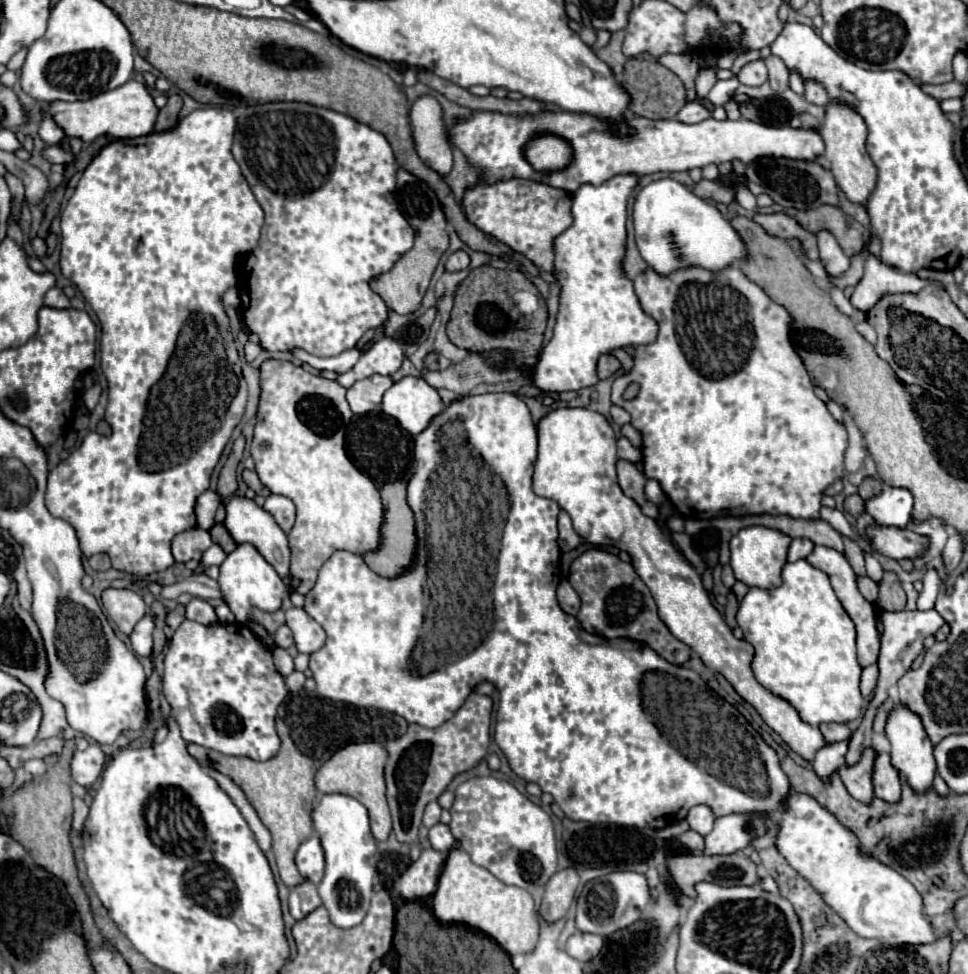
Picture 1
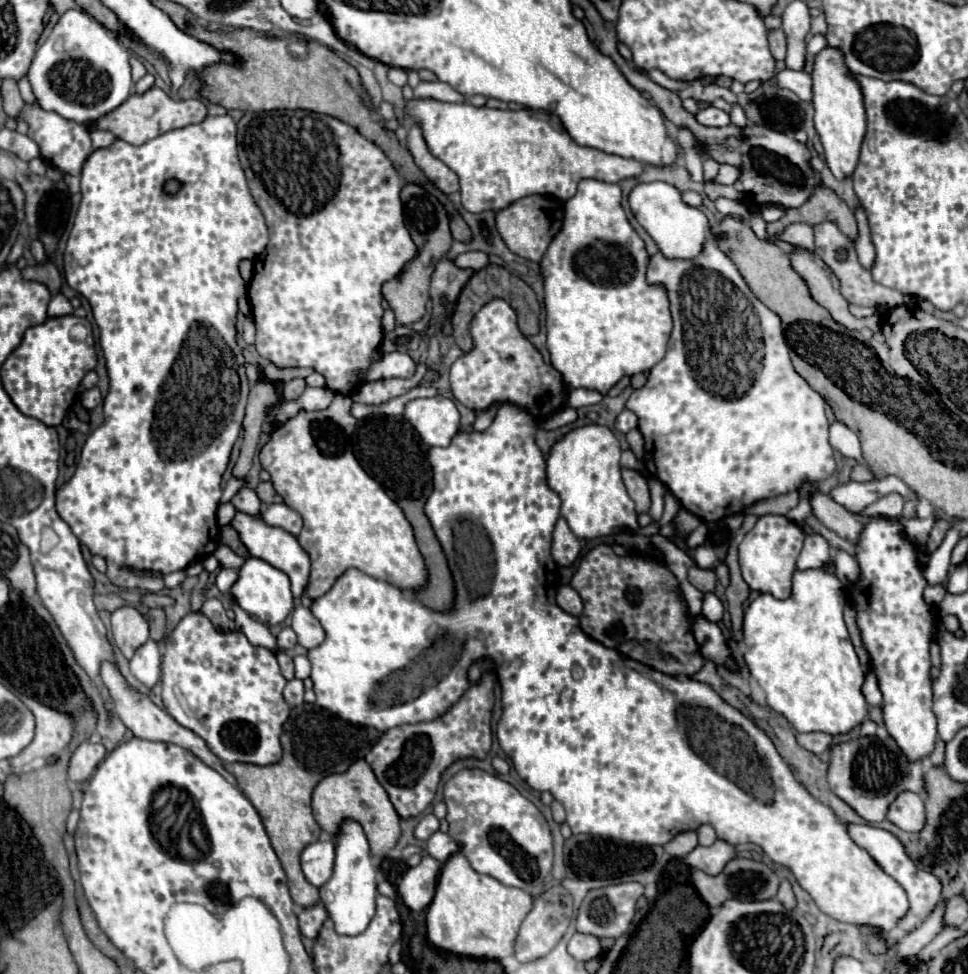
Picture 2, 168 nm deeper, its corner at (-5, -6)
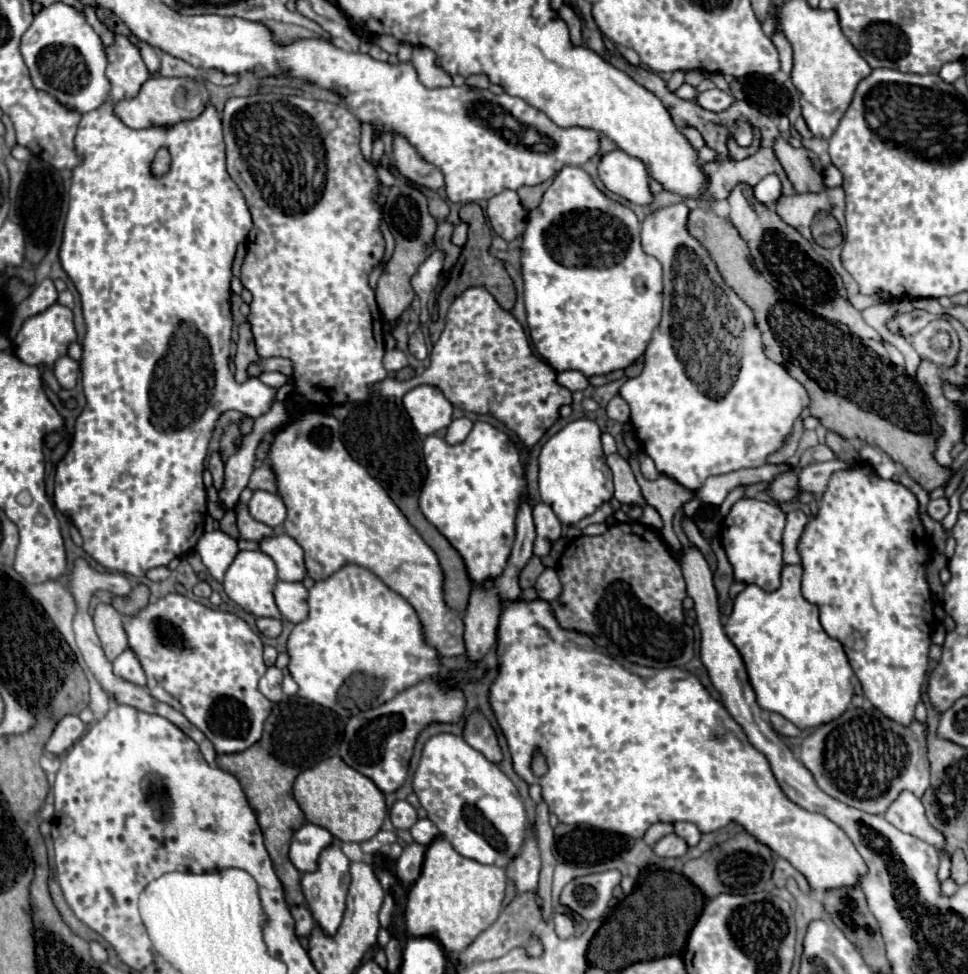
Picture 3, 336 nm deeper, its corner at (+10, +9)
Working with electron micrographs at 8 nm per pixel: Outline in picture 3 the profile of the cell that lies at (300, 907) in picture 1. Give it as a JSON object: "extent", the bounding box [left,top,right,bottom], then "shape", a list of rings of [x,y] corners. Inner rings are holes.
{"extent":[290,905,314,937],"shape":[[[294,905],[294,907],[290,907],[290,913],[292,913],[294,921],[296,921],[296,935],[298,937],[300,935],[308,937],[312,927],[314,927],[314,917],[312,917],[310,909],[306,905]]]}

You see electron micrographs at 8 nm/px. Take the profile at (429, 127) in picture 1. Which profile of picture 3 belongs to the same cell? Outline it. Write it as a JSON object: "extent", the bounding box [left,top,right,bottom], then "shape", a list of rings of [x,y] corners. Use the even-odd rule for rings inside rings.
{"extent":[392,135,444,189],"shape":[[[396,135],[392,147],[394,147],[396,167],[404,177],[428,189],[438,189],[444,185],[442,171],[432,163],[428,163],[426,159],[422,159],[420,153],[406,141],[406,137]]]}

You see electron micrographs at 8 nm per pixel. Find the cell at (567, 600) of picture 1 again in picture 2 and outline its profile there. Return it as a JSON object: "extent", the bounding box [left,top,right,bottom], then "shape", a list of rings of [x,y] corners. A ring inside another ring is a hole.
{"extent":[557,586,583,616],"shape":[[[559,586],[557,604],[559,604],[559,608],[563,608],[565,612],[569,612],[573,616],[579,616],[581,610],[583,610],[583,602],[581,602],[579,594],[571,586]]]}

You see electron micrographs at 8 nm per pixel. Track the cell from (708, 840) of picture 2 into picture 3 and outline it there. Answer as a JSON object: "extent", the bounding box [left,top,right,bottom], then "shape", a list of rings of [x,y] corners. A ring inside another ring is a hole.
{"extent":[674,823,700,847],"shape":[[[674,823],[674,833],[682,837],[690,847],[694,847],[700,841],[700,829],[694,823]]]}

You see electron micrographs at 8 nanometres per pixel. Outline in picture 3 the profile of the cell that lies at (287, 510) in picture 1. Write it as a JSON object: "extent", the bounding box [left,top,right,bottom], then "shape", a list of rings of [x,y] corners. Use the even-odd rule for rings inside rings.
{"extent":[248,491,286,529],"shape":[[[254,491],[252,499],[248,501],[248,509],[256,521],[274,529],[280,527],[286,519],[286,507],[276,493]]]}

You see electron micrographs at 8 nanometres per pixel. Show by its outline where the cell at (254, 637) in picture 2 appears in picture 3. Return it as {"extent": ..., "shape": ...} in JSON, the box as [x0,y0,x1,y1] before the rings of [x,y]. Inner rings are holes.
{"extent":[196,531,238,581],"shape":[[[212,531],[212,533],[204,533],[196,545],[196,551],[202,557],[202,563],[206,565],[208,573],[216,579],[216,581],[224,581],[224,573],[228,569],[228,565],[234,561],[236,553],[238,553],[238,545],[232,537],[228,537],[222,531]]]}

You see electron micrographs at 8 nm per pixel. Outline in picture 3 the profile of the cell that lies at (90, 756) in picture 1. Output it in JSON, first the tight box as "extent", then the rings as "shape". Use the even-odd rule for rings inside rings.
{"extent":[46,715,86,755],"shape":[[[66,715],[54,729],[46,743],[46,751],[52,755],[64,755],[86,731],[86,725],[76,715]]]}

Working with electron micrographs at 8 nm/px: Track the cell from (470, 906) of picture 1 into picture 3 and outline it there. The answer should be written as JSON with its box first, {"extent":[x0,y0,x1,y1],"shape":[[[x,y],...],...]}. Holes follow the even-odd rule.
{"extent":[406,837,506,953],"shape":[[[438,837],[424,855],[422,875],[412,885],[406,903],[406,929],[414,937],[432,937],[450,953],[464,951],[500,915],[506,897],[506,871],[466,859]]]}

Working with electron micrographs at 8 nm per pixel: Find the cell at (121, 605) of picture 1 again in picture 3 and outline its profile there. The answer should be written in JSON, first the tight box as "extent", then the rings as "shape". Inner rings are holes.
{"extent":[94,603,128,661],"shape":[[[98,603],[94,611],[94,625],[96,625],[96,633],[102,641],[106,657],[114,661],[128,647],[124,615],[118,613],[112,607],[112,603]]]}

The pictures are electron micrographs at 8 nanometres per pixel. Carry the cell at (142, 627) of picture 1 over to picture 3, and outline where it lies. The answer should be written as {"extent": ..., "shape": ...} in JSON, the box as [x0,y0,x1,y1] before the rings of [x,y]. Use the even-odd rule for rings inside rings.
{"extent":[114,649,146,685],"shape":[[[126,649],[122,655],[114,659],[114,673],[124,677],[126,681],[132,681],[136,685],[146,685],[146,675],[144,669],[132,649]]]}

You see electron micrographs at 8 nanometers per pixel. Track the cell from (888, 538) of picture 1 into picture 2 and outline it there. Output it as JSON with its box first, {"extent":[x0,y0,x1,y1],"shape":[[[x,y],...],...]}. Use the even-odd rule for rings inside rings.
{"extent":[811,494,871,542],"shape":[[[815,494],[811,498],[811,510],[813,510],[813,516],[823,526],[827,526],[829,530],[837,532],[841,538],[847,538],[851,542],[857,542],[857,536],[863,530],[863,524],[871,520],[867,516],[847,512],[843,506],[835,504],[831,496],[825,496],[825,494]]]}

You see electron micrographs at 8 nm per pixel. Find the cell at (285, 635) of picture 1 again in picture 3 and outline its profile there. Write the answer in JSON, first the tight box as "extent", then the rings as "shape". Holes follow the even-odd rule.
{"extent":[256,617,282,637],"shape":[[[262,617],[256,621],[256,627],[262,635],[266,637],[278,637],[282,631],[282,621],[280,619],[270,619],[270,617]]]}

